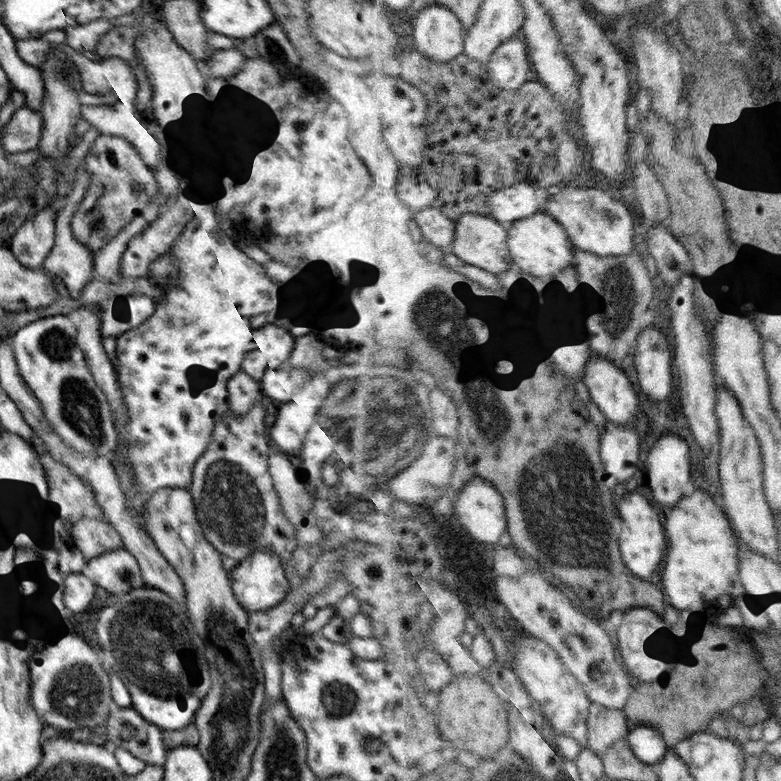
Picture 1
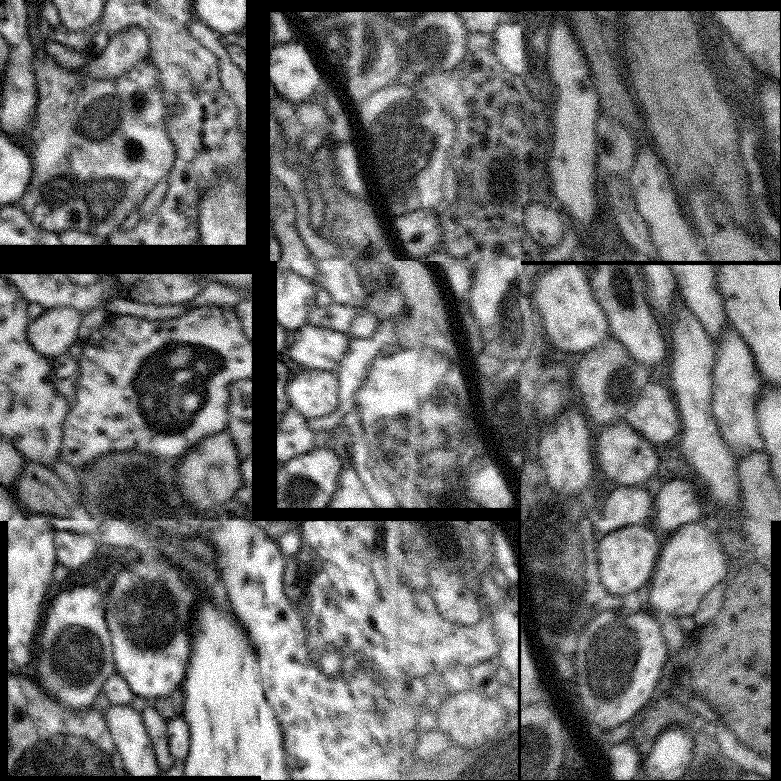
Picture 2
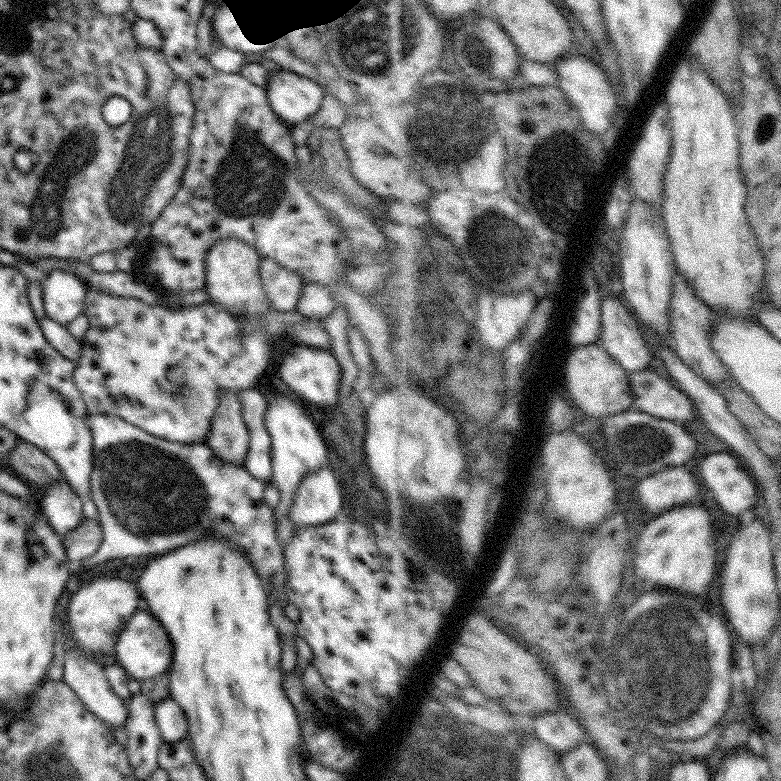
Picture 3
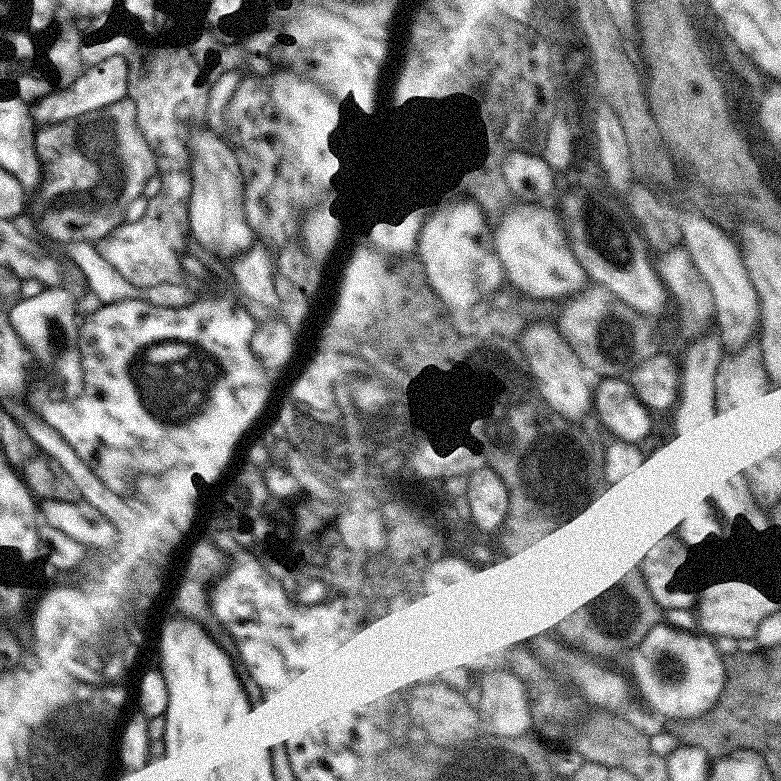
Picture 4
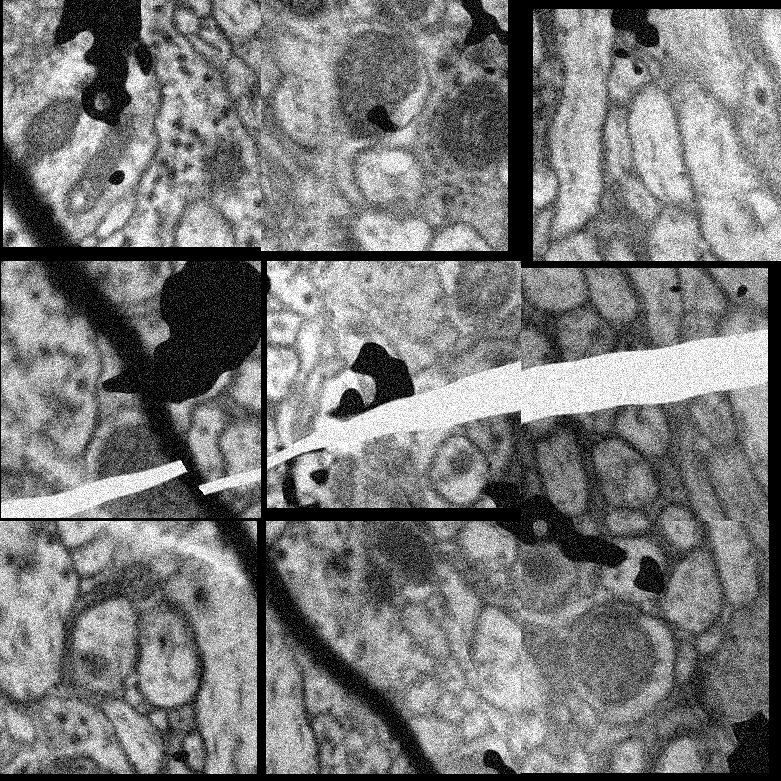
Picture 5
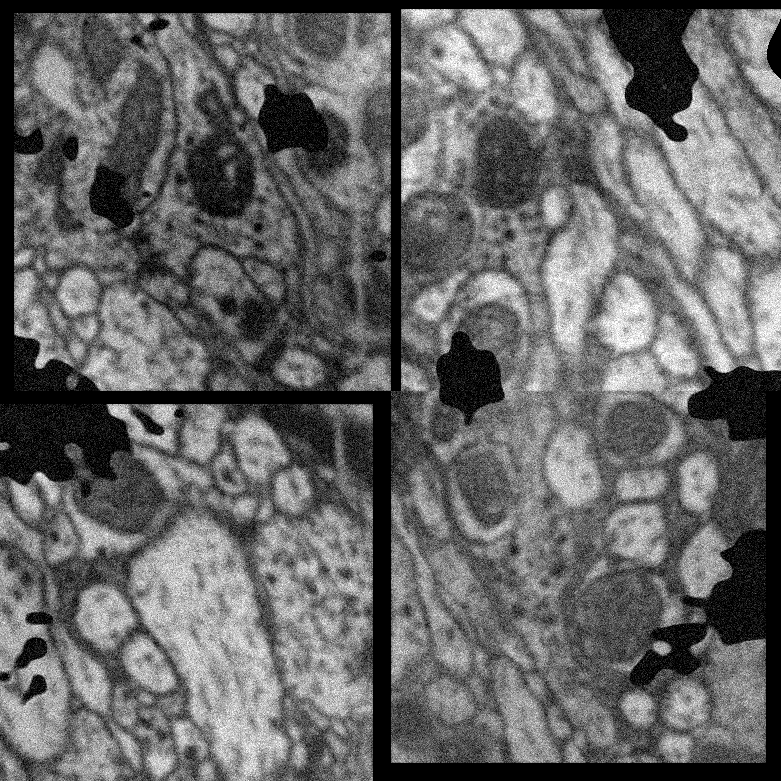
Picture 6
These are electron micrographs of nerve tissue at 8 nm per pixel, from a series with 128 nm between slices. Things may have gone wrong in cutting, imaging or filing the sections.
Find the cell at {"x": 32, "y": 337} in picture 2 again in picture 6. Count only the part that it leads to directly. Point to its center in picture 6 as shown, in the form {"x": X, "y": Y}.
{"x": 79, "y": 290}

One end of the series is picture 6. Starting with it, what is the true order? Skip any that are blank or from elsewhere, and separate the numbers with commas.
6, 3, 5, 2, 4, 1

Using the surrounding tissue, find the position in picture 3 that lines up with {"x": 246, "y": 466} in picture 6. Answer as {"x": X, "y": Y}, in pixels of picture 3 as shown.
{"x": 275, "y": 462}

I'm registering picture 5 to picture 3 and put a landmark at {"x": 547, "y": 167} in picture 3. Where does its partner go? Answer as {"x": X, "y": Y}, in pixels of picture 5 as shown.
{"x": 464, "y": 110}

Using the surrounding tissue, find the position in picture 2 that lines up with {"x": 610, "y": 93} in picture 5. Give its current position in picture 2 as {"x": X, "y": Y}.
{"x": 599, "y": 128}

